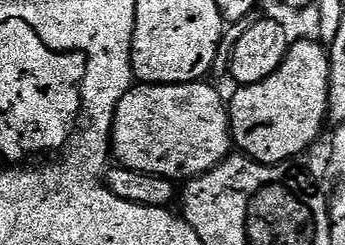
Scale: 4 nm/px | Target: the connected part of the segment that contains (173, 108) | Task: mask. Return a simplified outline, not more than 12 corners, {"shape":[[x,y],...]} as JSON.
{"shape":[[210,82],[135,83],[114,111],[121,167],[193,180],[232,152]]}

